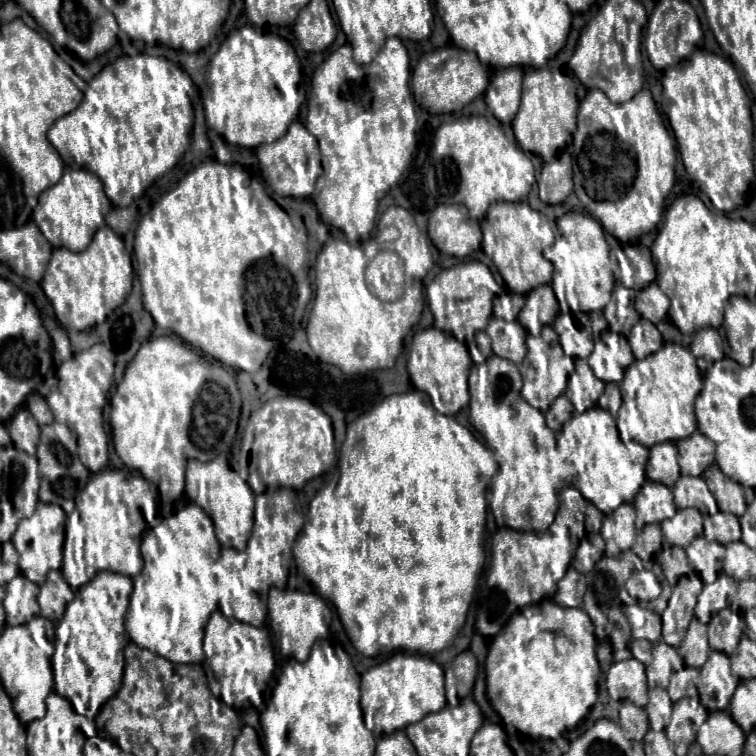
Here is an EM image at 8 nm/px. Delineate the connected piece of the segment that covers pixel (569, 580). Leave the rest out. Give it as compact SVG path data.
M568 568L566 576L558 582L558 592L554 602L560 606L582 606L582 596L586 592L586 578L584 574Z

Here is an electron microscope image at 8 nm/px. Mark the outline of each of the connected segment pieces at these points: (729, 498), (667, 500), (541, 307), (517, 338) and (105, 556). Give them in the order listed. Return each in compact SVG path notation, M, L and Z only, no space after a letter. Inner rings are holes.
M716 464L706 468L702 478L708 480L708 488L712 488L712 496L716 496L722 512L742 516L748 504L754 500L754 490L744 488L742 484L736 484L734 480L726 478Z
M650 480L638 492L634 500L634 508L636 508L636 528L638 530L644 528L646 524L658 524L676 514L672 490L664 484L656 484Z
M544 284L544 286L528 292L526 304L518 316L518 322L532 336L538 336L544 326L552 324L552 320L558 316L558 312L560 312L560 308L558 308L558 300L554 296L554 290L552 290L552 286Z
M492 318L486 334L492 340L492 350L496 356L506 358L514 364L520 364L526 356L526 330L518 322L506 322L500 318Z
M102 470L94 474L84 492L76 496L75 506L70 514L76 512L78 516L74 528L82 532L80 552L88 576L92 578L100 570L110 570L134 578L142 570L140 537L150 528L146 519L153 521L158 514L156 495L150 483L143 476L124 470Z

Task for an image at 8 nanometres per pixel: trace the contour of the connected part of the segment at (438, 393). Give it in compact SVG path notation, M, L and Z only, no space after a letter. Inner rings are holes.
M426 328L422 332L416 332L413 337L411 350L407 362L408 374L416 390L422 390L430 396L434 408L440 414L454 416L462 408L468 406L468 372L472 366L472 358L468 348L458 342L452 334L438 330L438 328Z

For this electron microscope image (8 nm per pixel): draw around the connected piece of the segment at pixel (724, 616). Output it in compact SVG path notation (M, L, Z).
M724 610L708 622L710 648L724 654L732 654L738 646L742 632L744 632L744 620L738 614Z

